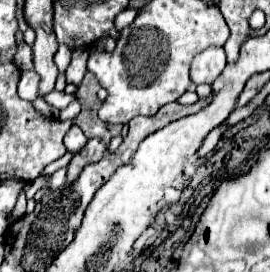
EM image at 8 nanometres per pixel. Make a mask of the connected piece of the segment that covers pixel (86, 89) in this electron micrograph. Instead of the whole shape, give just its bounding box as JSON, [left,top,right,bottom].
[77,71,102,110]

